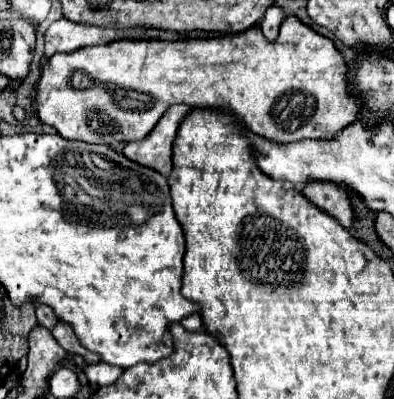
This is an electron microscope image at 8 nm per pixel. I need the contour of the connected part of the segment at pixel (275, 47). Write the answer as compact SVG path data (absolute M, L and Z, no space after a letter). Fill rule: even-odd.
M287 16L281 24L280 33L275 42L267 42L265 36L259 32L259 28L249 28L241 34L229 34L223 38L205 38L205 40L179 40L179 42L165 42L165 40L117 40L113 44L103 44L103 46L89 46L89 48L79 48L73 54L57 54L53 56L41 70L41 80L37 86L37 96L35 96L35 108L37 116L43 124L53 126L65 140L83 140L87 144L117 144L117 142L133 142L133 140L143 140L159 122L159 118L171 108L173 104L189 104L189 106L199 106L199 108L217 108L223 112L229 112L235 116L241 124L245 124L249 130L257 132L259 136L265 136L275 142L297 142L303 138L329 138L339 132L339 128L349 126L351 122L357 120L359 106L357 102L349 96L347 92L347 66L335 48L335 44L305 26L297 16Z

